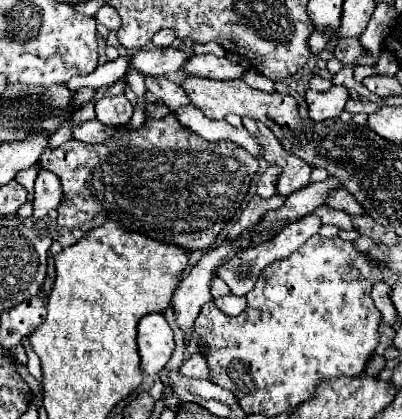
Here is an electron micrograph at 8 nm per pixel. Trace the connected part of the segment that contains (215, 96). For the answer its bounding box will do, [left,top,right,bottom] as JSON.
[182,76,302,140]

